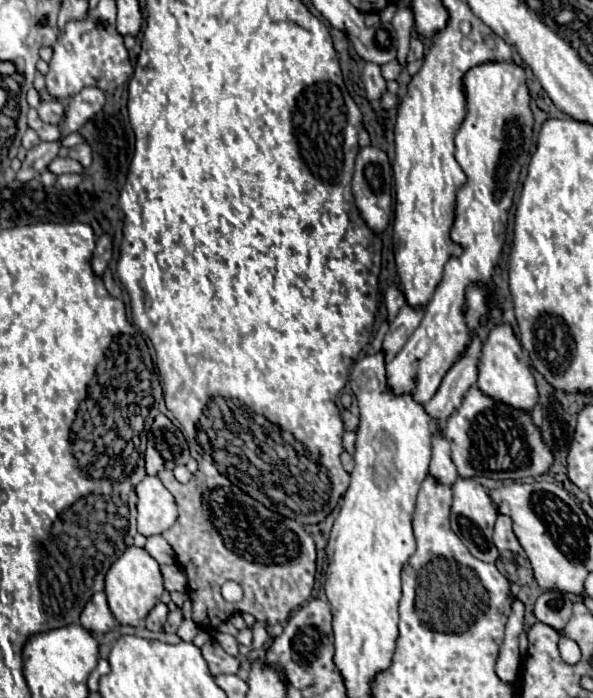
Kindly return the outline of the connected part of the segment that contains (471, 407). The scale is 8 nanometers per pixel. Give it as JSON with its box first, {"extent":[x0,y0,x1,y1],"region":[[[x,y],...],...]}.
{"extent":[445,385,551,479],"region":[[[475,385],[465,393],[463,403],[449,415],[445,435],[451,443],[451,459],[461,477],[525,479],[541,475],[551,467],[551,451],[543,447],[541,433],[533,427],[531,415],[507,405],[503,415],[503,403],[487,399]]]}

